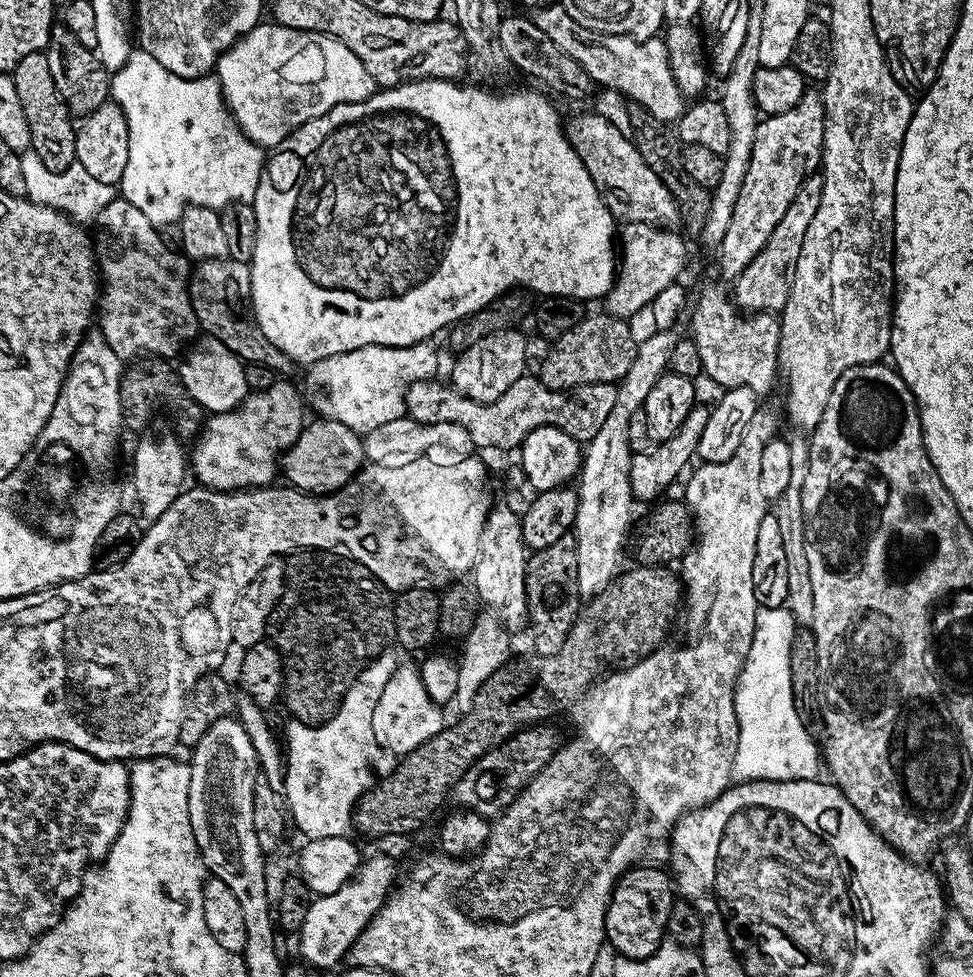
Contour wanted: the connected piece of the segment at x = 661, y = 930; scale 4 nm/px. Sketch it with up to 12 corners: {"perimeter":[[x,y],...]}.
{"perimeter":[[629,868],[604,919],[607,943],[645,960],[665,943],[674,880]]}

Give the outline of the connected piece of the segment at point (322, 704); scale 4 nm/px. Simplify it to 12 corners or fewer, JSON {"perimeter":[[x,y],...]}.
{"perimeter":[[296,550],[267,639],[298,724],[336,713],[396,639],[393,593]]}

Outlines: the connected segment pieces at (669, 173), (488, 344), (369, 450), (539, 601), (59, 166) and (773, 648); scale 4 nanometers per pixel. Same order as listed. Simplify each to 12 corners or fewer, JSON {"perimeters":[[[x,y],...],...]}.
{"perimeters":[[[629,103],[646,166],[670,190],[682,224],[699,234],[710,189],[686,171],[684,148],[665,121]],[[511,328],[455,358],[450,384],[493,403],[526,372],[528,344]],[[405,414],[364,437],[369,465],[454,466],[477,446],[454,422]],[[575,535],[528,557],[535,655],[553,656],[582,612]],[[47,51],[14,78],[31,152],[55,172],[77,163],[77,125]],[[760,608],[736,679],[733,777],[814,780],[792,693],[796,619]]]}

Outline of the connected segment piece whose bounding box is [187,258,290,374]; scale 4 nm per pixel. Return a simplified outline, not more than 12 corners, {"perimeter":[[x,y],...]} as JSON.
{"perimeter":[[199,261],[187,291],[200,327],[277,374],[288,356],[252,315],[252,269]]}

